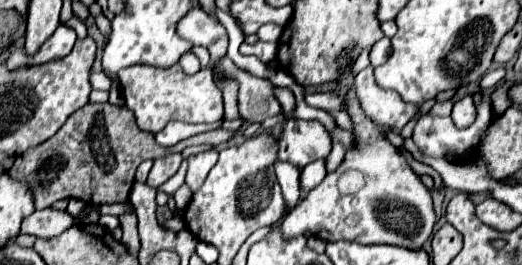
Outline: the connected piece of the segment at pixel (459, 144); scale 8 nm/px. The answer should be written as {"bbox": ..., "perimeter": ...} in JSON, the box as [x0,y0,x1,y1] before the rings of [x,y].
{"bbox":[412,90,490,158],"perimeter":[[[479,90],[483,94],[482,102],[477,106],[476,120],[466,128],[466,130],[460,130],[452,124],[452,118],[438,118],[438,116],[430,116],[430,114],[422,114],[418,116],[418,122],[414,126],[414,134],[412,134],[412,140],[414,144],[428,156],[434,156],[434,158],[444,158],[448,152],[454,152],[454,154],[462,154],[466,150],[470,150],[472,146],[476,148],[476,144],[480,142],[480,136],[486,132],[486,128],[490,126],[490,100],[487,90]]]}

